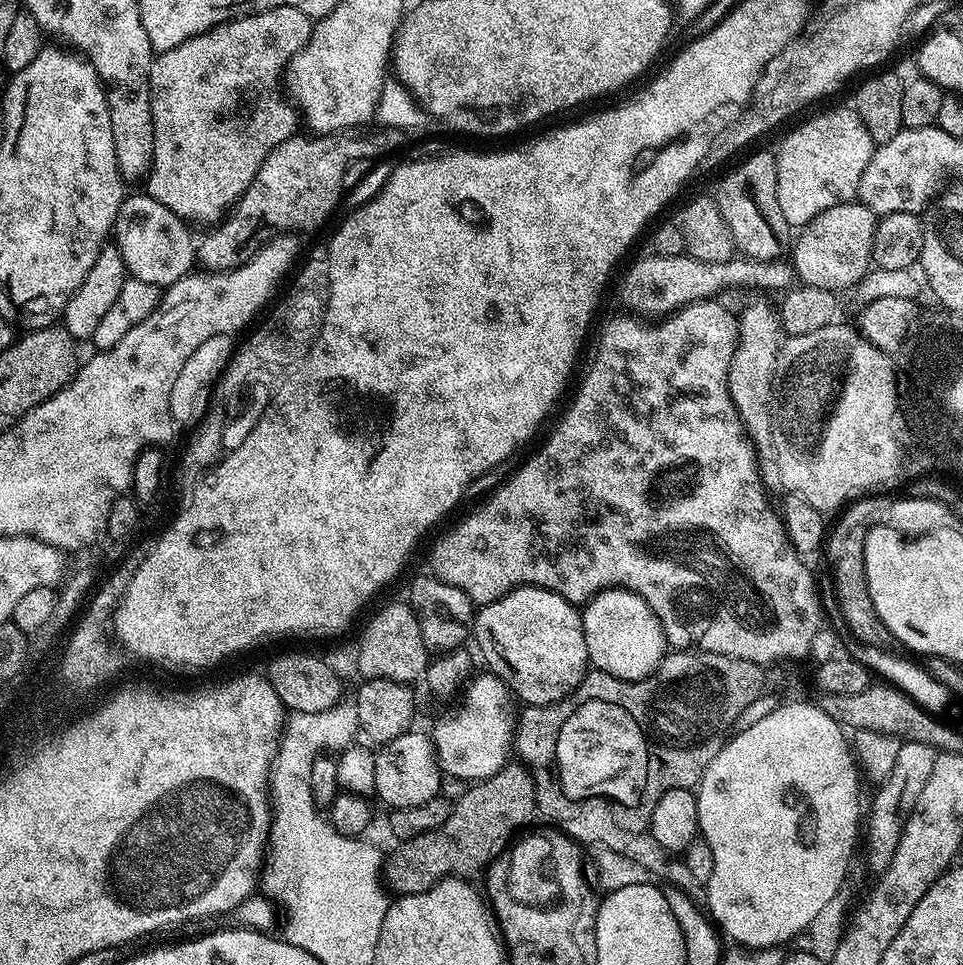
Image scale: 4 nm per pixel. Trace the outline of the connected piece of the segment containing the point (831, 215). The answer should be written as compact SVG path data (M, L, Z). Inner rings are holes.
M853 202L830 206L818 218L799 229L791 263L803 283L825 288L831 292L859 285L873 267L872 243L875 240L878 217L865 204Z

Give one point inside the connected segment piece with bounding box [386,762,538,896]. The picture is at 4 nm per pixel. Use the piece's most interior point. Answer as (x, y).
(492, 810)

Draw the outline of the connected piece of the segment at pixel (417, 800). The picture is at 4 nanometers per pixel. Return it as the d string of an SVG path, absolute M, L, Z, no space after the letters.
M409 730L398 738L379 745L374 762L375 795L380 796L389 809L418 806L430 802L430 798L441 795L440 780L442 773L440 763L436 761L436 747L427 731Z

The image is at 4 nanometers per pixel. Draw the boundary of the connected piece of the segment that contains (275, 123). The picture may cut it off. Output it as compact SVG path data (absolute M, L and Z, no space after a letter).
M278 6L265 12L255 12L253 16L239 16L236 20L228 20L224 24L214 26L209 32L203 32L186 42L182 42L182 46L174 46L174 50L159 53L153 59L148 85L152 95L154 148L152 150L152 164L148 167L146 177L147 195L152 196L158 202L162 202L162 206L166 206L166 210L174 210L174 214L178 214L186 222L191 222L193 225L208 224L207 226L215 226L229 215L230 209L239 200L243 192L248 189L250 182L254 182L262 162L266 162L268 155L282 142L286 142L291 136L297 135L297 105L287 95L284 97L280 93L280 86L282 90L282 81L285 79L286 69L292 63L292 59L307 46L308 40L312 36L313 27L313 17L302 14L302 10L294 10L290 6Z

